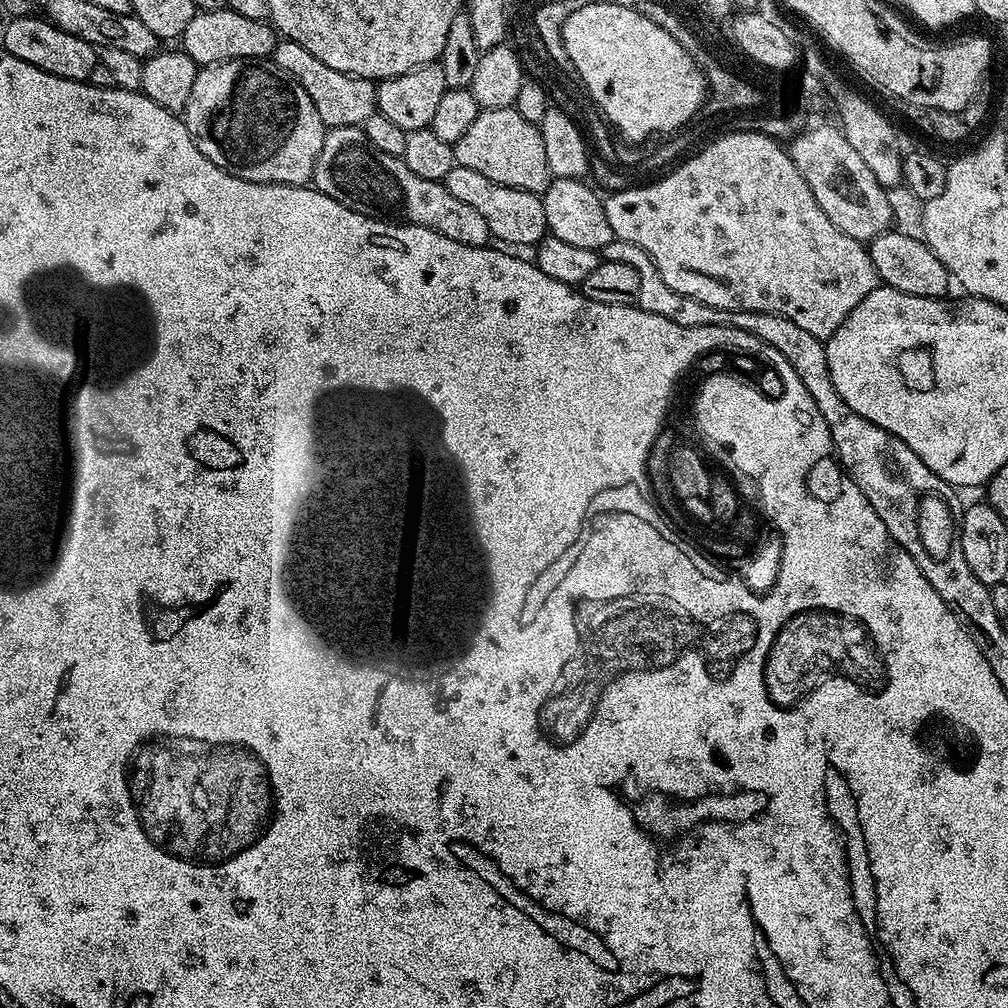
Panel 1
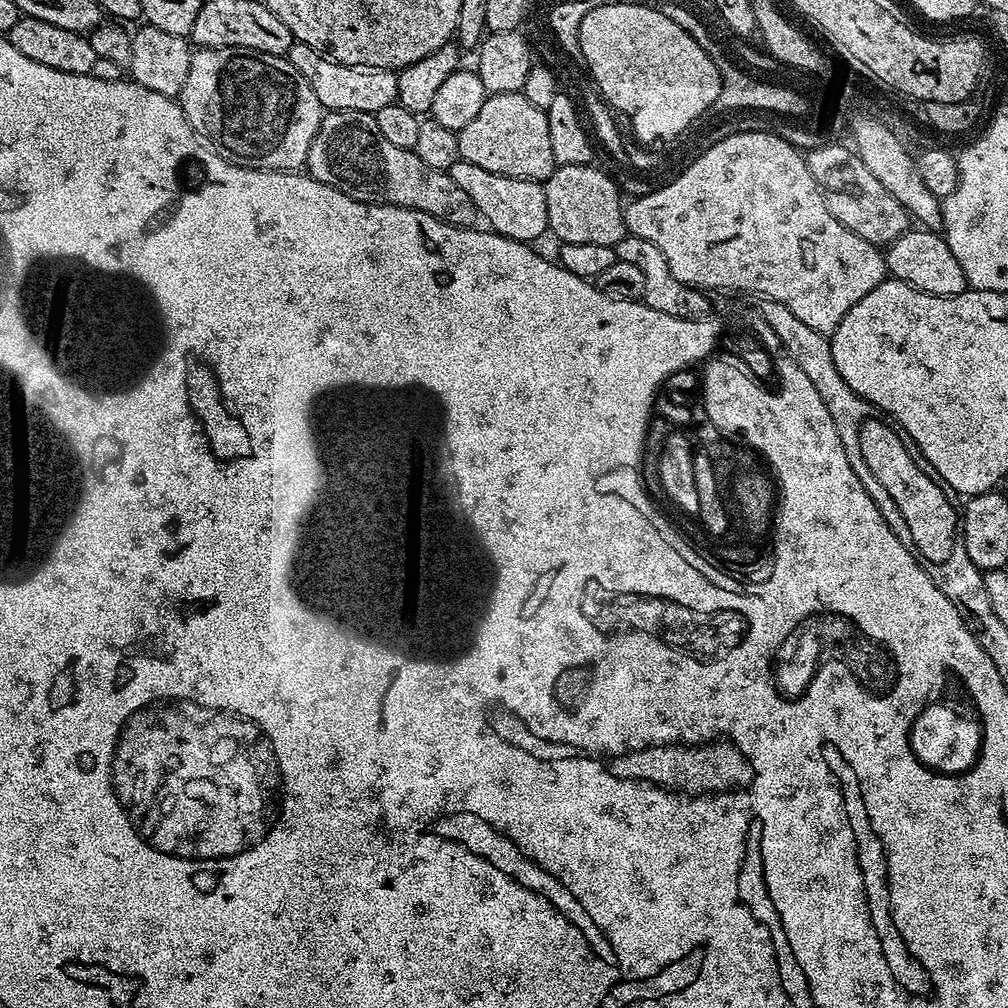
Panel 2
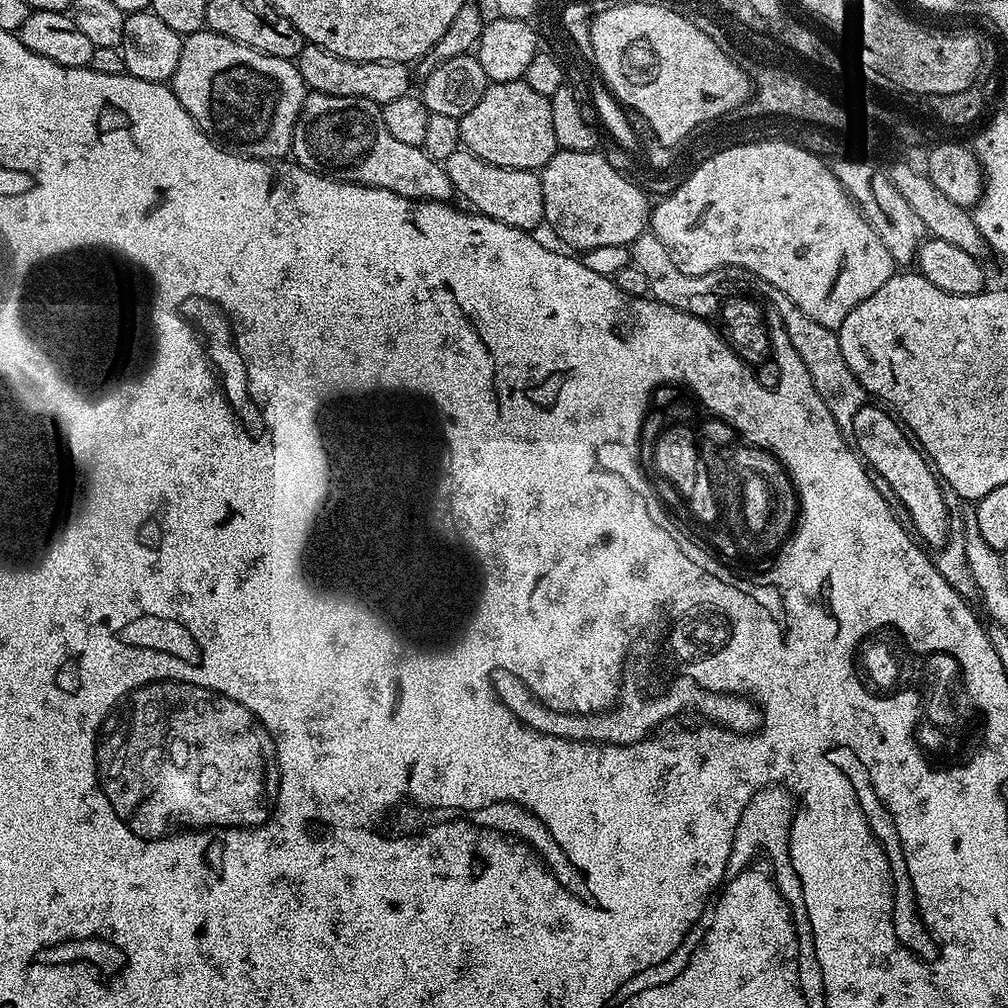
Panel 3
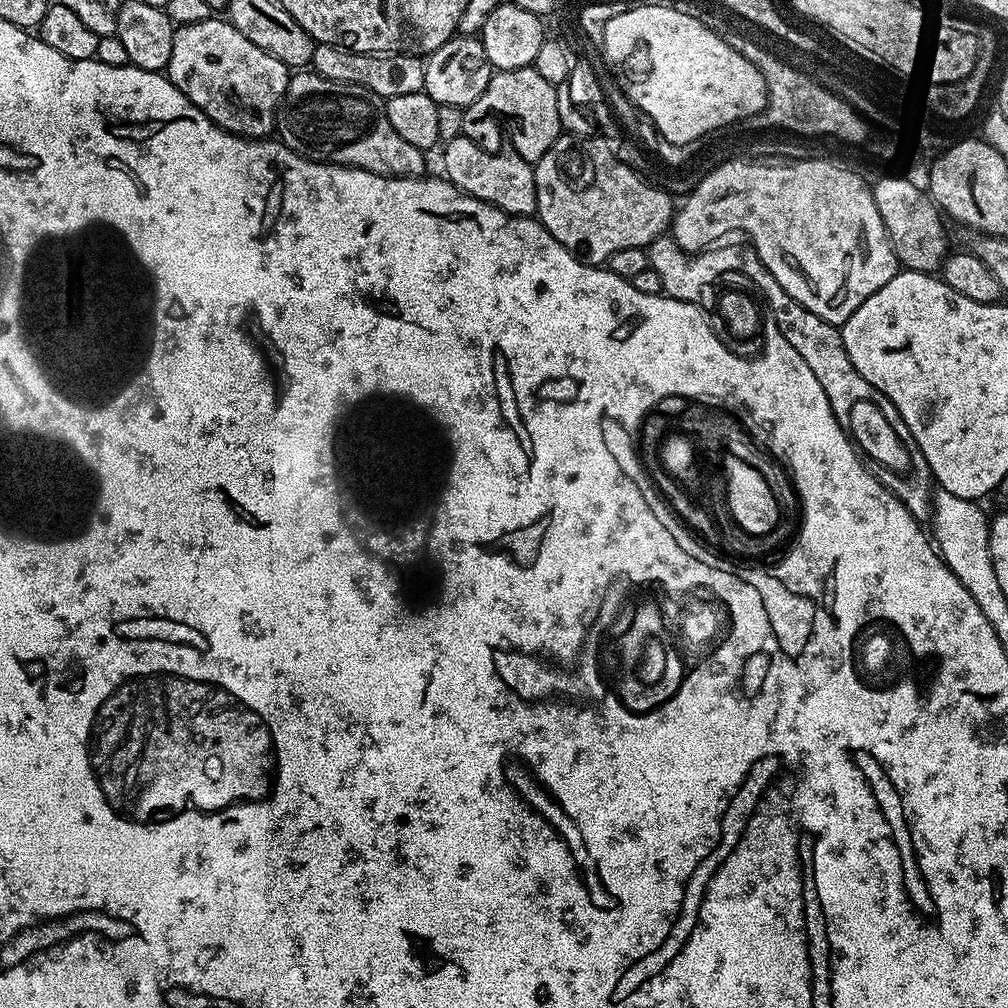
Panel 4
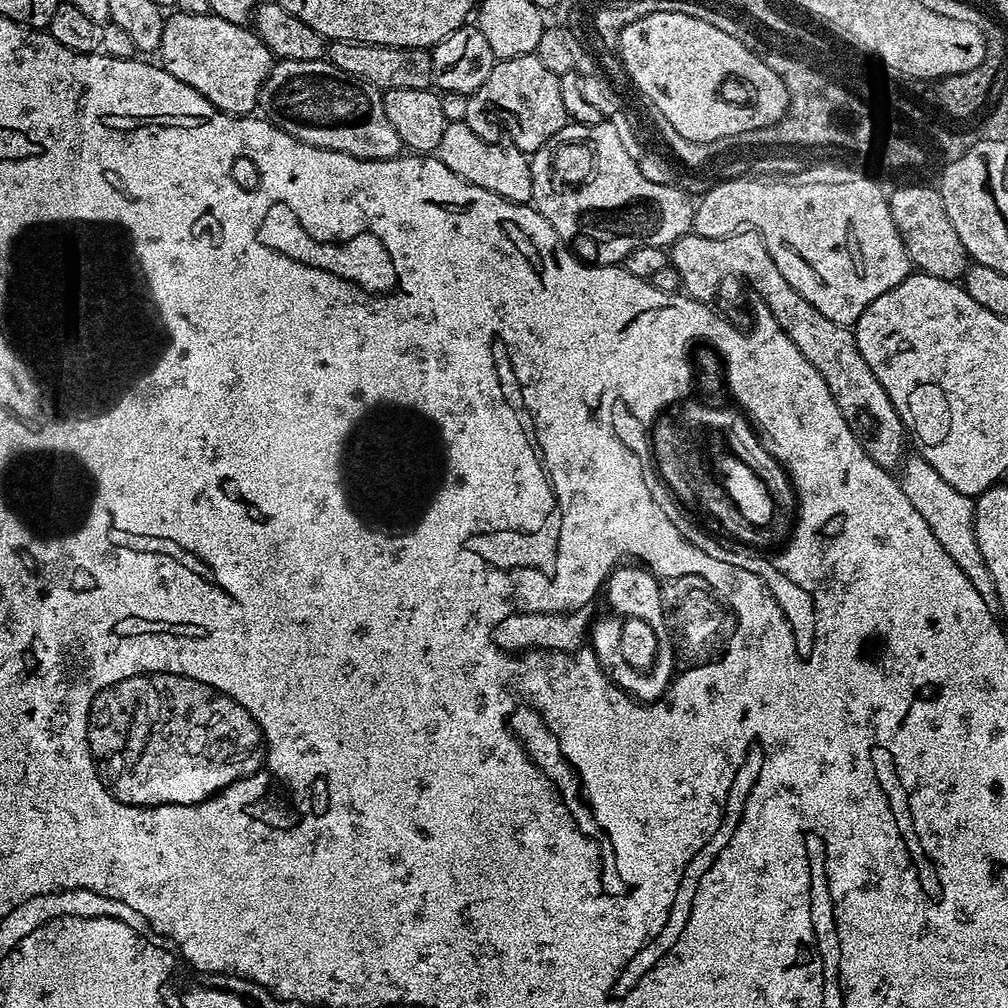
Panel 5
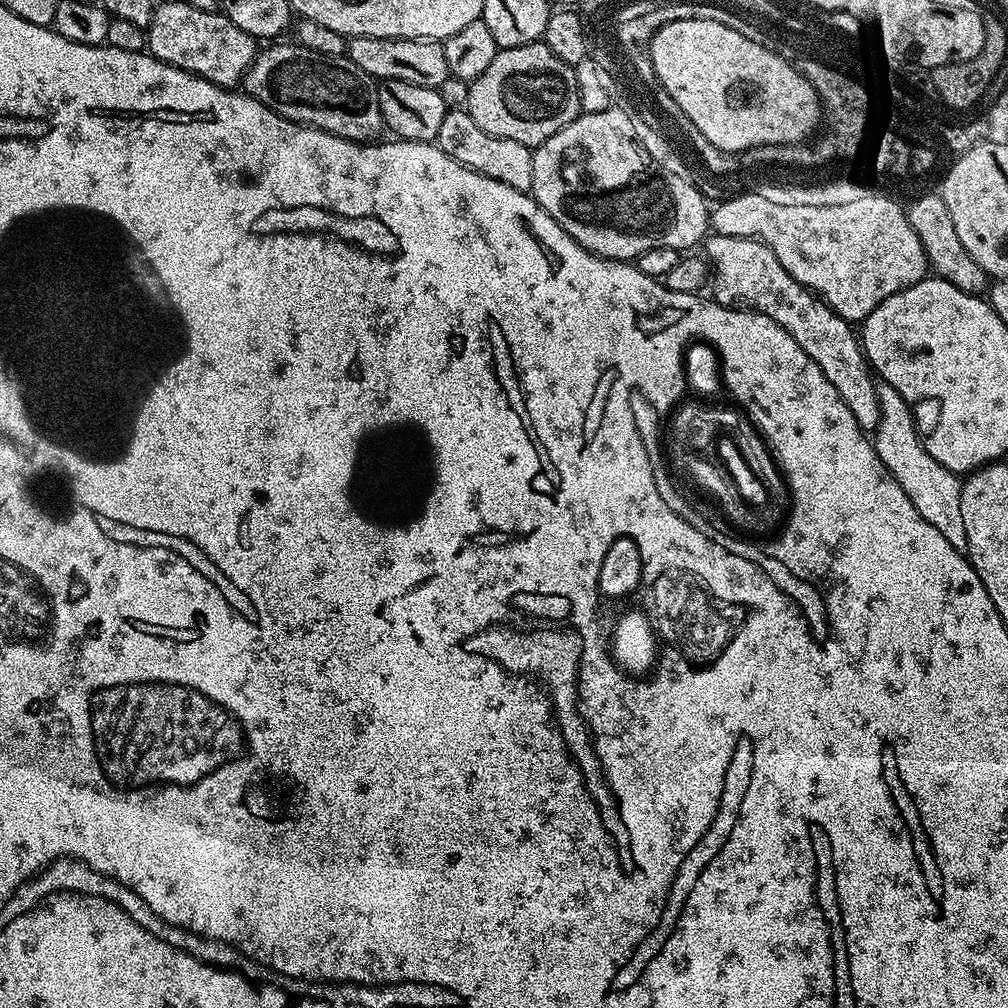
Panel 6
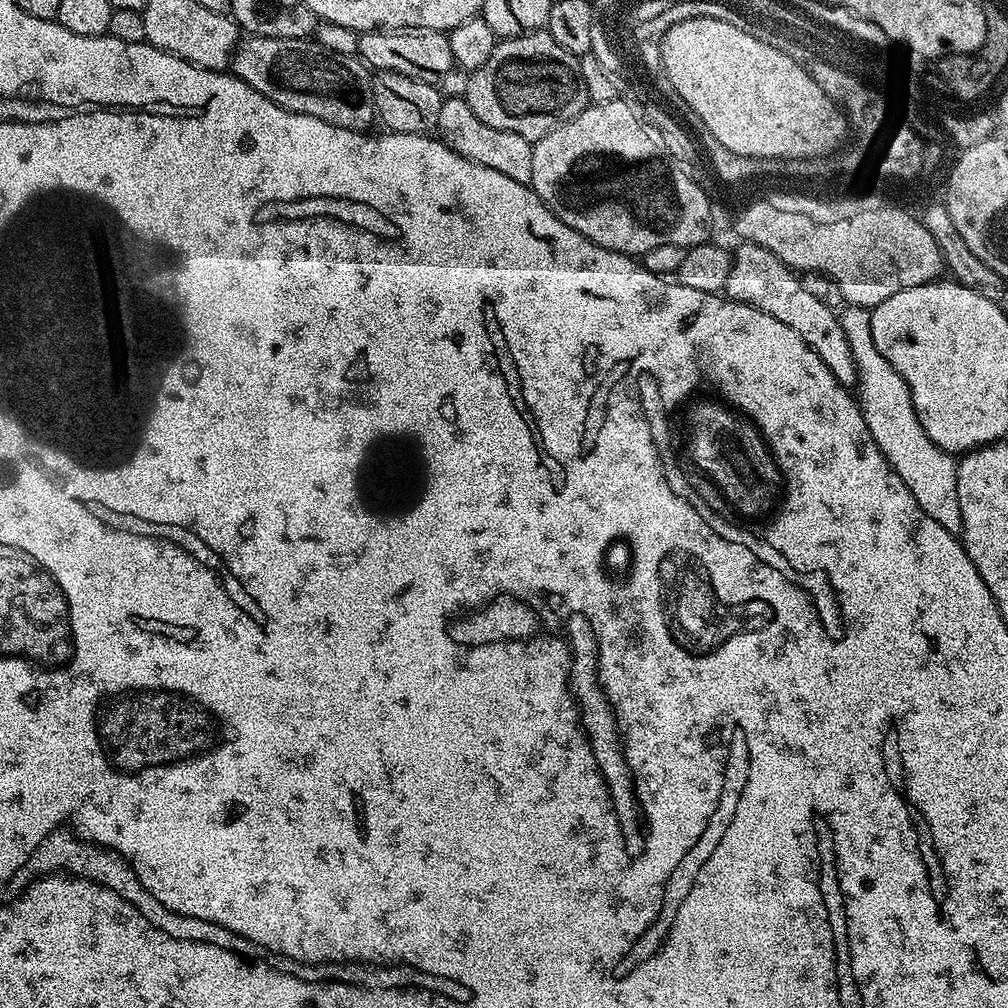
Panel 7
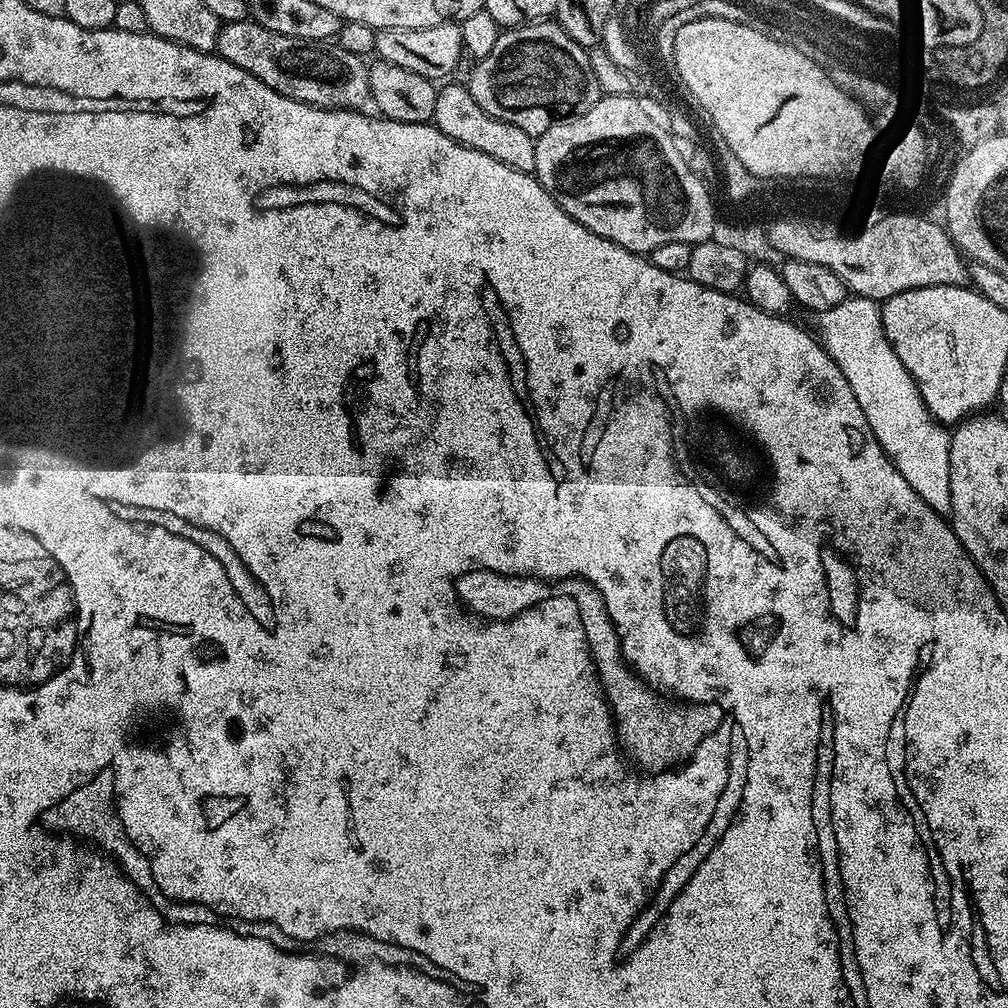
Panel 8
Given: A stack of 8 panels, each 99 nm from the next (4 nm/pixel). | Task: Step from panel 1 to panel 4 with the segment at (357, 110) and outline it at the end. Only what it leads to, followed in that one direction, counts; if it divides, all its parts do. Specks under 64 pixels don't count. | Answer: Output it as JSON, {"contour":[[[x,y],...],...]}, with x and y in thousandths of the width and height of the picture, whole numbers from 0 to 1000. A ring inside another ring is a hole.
{"contour":[[[314,43],[308,67],[319,77],[340,83],[354,83],[381,99],[395,97],[395,93],[420,91],[423,77],[421,60],[416,55],[407,52],[349,52],[346,48],[337,48],[333,44]]]}

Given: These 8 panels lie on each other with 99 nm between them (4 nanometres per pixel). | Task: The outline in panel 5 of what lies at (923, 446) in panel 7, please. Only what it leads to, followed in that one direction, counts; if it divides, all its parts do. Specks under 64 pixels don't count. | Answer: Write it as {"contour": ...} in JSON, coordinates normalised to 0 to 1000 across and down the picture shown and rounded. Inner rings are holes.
{"contour":[[[905,450],[905,453],[898,455],[895,460],[897,469],[892,469],[893,485],[903,494],[907,506],[919,514],[919,522],[927,526],[927,534],[935,538],[935,546],[946,554],[946,559],[958,573],[962,573],[962,581],[974,589],[974,597],[986,608],[992,606],[992,594],[986,581],[986,573],[982,573],[982,562],[978,562],[978,554],[974,554],[974,546],[970,546],[970,534],[966,526],[966,510],[968,501],[965,493],[954,490],[942,482],[942,478],[935,475],[935,470],[923,462],[923,458],[916,456],[912,450]]]}

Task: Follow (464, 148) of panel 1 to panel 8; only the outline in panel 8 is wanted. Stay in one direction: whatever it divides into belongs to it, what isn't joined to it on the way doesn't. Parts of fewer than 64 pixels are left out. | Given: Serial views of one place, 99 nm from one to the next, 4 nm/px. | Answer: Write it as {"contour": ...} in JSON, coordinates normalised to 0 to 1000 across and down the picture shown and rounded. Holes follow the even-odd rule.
{"contour":[[[544,18],[497,31],[490,50],[471,61],[470,66],[462,80],[470,101],[482,113],[514,125],[514,129],[522,129],[530,137],[542,133],[556,119],[581,113],[597,94],[593,77],[585,69],[583,49]]]}

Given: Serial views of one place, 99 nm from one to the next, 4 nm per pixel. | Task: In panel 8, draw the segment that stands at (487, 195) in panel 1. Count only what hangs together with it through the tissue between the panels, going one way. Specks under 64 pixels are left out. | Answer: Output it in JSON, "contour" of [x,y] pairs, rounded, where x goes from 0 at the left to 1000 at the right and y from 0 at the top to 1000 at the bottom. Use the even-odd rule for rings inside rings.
{"contour":[[[444,81],[433,93],[431,113],[428,122],[432,123],[442,137],[454,141],[458,145],[466,145],[470,149],[478,149],[493,163],[501,163],[509,171],[521,173],[531,172],[532,169],[532,139],[522,129],[514,129],[514,125],[506,125],[478,109],[474,101],[466,93],[463,85],[456,81]]]}

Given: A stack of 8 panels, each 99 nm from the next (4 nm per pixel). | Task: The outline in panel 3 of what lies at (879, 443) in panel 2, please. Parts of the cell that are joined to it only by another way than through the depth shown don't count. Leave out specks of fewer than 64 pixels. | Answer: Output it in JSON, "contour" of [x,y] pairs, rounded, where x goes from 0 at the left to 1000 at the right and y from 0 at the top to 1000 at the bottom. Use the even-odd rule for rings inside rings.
{"contour":[[[872,400],[867,403],[855,403],[845,423],[844,436],[853,455],[864,467],[875,470],[876,476],[886,484],[887,490],[891,490],[895,502],[899,502],[912,539],[917,542],[935,541],[940,534],[940,500],[937,497],[938,485],[916,447],[895,424],[894,418]]]}

